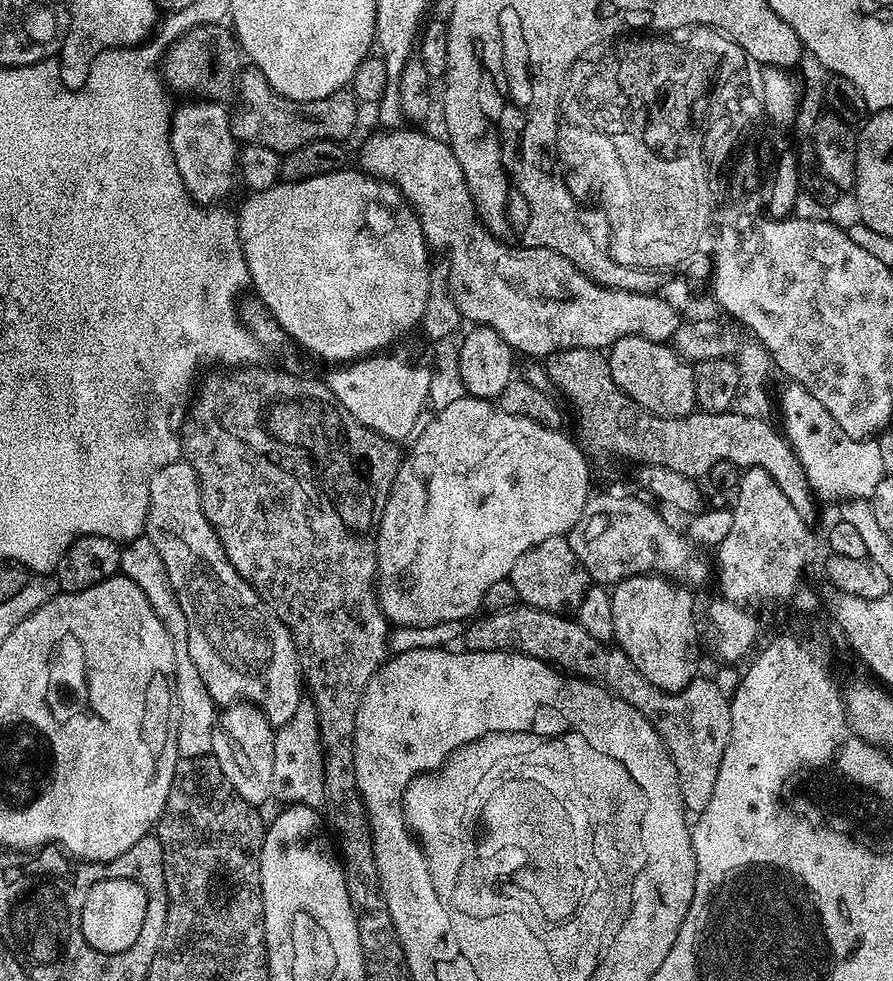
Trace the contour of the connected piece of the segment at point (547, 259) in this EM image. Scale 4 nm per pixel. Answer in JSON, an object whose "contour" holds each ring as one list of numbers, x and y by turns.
{"contour":[[382,130,377,136,372,136,360,148,360,164,369,176,376,177,377,180,392,185,405,201,409,200,411,211,418,217,420,231,424,234,424,239,429,245,432,244,440,252,445,252,448,255,448,280,464,295,464,300,468,304,473,304,477,308,476,316,480,320,485,320,485,325,491,328,491,331,496,332,501,338,512,348,513,353,520,354,525,352,526,355,532,356,528,358,540,358,536,356,555,357,557,352,565,352,571,348,595,348,597,350,607,350,611,348,613,342,621,340,627,336,645,335,653,337,659,335,661,339,669,339,673,333,679,332,682,326,681,323,676,323,678,310,670,306,668,300,660,294,638,294,631,293,630,290,618,290,604,288,602,285,596,284,586,274,580,273,578,269,572,265,571,260,567,260,560,252,555,252,549,248,530,248,527,246,513,246,511,243,505,242,499,236,492,235,487,228,484,227,484,222,480,218,479,212,476,211,476,203,472,200,472,191,468,188,468,182,464,177,462,166,458,162,458,158,452,152,451,144,443,139,429,136,423,131,420,132,396,132,400,130]]}

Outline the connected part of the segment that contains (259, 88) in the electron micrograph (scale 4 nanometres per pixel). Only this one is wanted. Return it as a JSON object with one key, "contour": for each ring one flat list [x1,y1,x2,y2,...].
{"contour":[[255,66,240,76,240,97,230,112,232,133,237,141,269,148,287,154,315,140,335,141,335,136,348,136,356,128,358,100,351,91,341,90,321,100,291,100,278,94]]}

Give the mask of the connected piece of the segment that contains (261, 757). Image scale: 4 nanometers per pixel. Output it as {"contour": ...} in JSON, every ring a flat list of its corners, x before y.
{"contour":[[248,706,245,712,228,712,219,717,222,734,217,734,212,743,211,755,216,757,222,774,234,786,234,790,248,804,260,806,264,799,273,795,271,775,274,767,276,732,273,724,260,708]]}

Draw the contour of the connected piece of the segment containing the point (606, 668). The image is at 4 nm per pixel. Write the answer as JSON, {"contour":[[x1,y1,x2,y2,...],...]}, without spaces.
{"contour":[[517,606,480,614,467,625,464,640,474,652,515,650,533,656,564,674,591,680,621,696,647,718,664,741,680,775,680,789,689,813,704,812,718,782,718,770,732,737,732,701,712,680,697,678,681,692,663,692,649,682,616,646,598,646,597,640,581,626,579,619,565,618,559,612]]}

